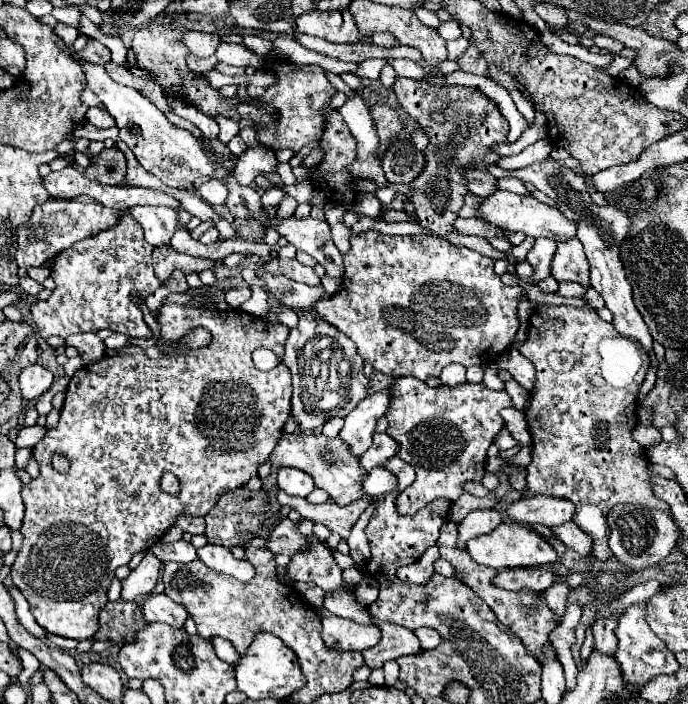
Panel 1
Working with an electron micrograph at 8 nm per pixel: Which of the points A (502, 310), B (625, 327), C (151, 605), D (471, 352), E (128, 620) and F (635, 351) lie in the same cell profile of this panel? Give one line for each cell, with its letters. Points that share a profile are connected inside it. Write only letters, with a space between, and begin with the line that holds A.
A D
B
C
E
F

